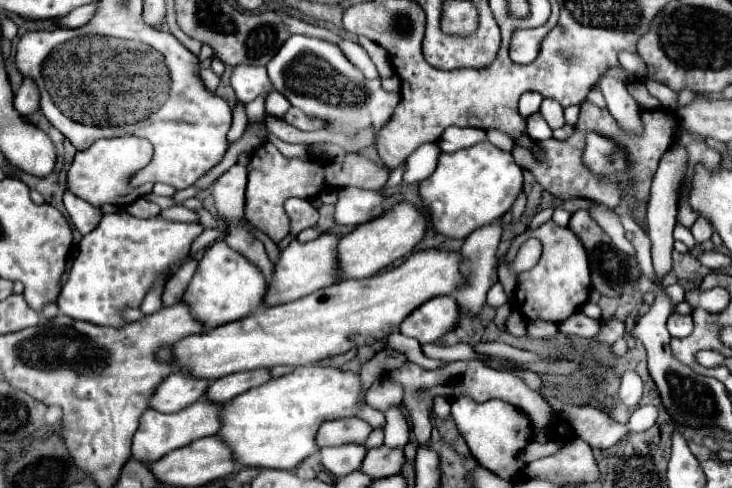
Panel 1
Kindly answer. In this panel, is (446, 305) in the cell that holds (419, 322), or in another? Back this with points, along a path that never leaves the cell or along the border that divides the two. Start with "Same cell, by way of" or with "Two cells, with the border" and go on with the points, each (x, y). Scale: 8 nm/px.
Same cell, by way of (436, 323)

